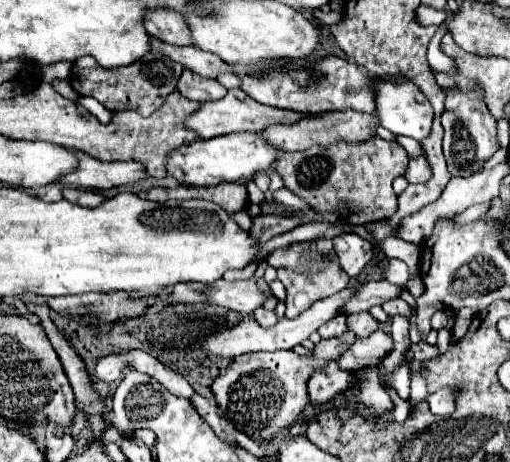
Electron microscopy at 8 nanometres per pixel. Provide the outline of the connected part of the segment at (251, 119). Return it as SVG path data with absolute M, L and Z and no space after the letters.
M232 89L226 93L226 97L218 99L218 101L208 101L200 107L200 111L192 113L186 119L186 127L196 131L202 139L212 139L212 137L220 137L220 135L228 135L228 133L236 133L236 131L254 131L260 133L270 125L276 123L296 123L302 121L304 117L308 117L310 113L298 113L298 111L288 111L288 109L278 109L278 107L268 107L262 103L256 103L252 97L244 95L244 91L240 89Z

